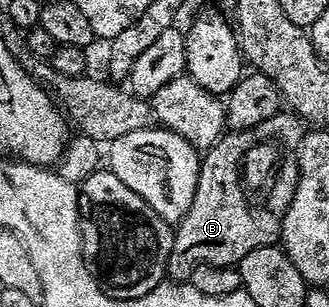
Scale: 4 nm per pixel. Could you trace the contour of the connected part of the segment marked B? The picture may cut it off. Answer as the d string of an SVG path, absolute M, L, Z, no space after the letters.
M281 113L270 117L270 121L262 121L262 125L254 125L254 129L246 129L245 131L228 131L220 136L219 141L207 151L203 152L200 160L200 173L198 177L198 185L194 189L194 201L190 205L190 209L186 213L186 217L182 217L179 223L175 224L174 234L172 237L172 248L170 249L170 257L168 258L167 278L172 281L188 281L192 278L192 271L198 265L218 265L219 267L236 267L242 261L242 257L246 257L246 253L254 253L254 249L259 247L271 247L280 239L280 224L283 221L291 199L294 197L296 186L299 183L299 149L300 142L304 139L306 127L303 122L295 114Z

